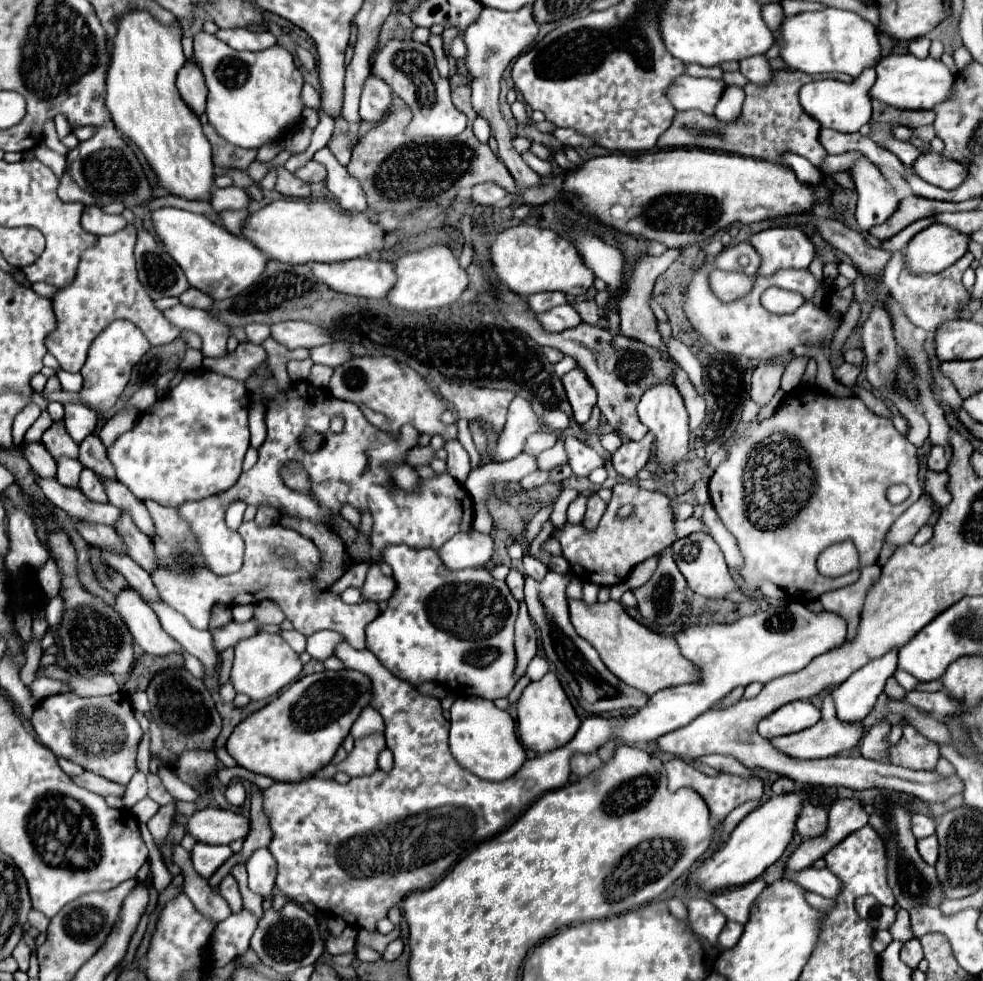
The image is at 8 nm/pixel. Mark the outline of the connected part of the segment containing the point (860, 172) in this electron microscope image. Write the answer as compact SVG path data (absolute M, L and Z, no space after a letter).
M860 157L858 161L854 161L848 173L858 193L858 207L856 207L858 227L868 231L878 223L884 223L898 207L894 187L882 177L878 167L870 163L866 157Z

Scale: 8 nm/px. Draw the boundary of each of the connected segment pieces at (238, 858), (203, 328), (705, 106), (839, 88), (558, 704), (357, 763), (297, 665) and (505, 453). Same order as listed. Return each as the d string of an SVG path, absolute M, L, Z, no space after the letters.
M258 789L252 795L252 809L250 809L250 819L252 819L252 829L250 835L244 839L244 847L240 853L232 855L212 877L210 877L210 885L216 887L236 863L246 863L246 859L258 849L258 847L266 847L272 841L272 827L270 827L270 819L262 809L262 789Z
M178 303L164 311L164 317L180 329L192 329L202 337L202 353L204 357L222 357L226 353L226 343L230 337L230 329L212 317L208 311L186 307Z
M682 75L672 83L668 95L678 111L700 109L708 115L714 115L714 107L722 97L726 83L722 79L696 79Z
M874 69L862 71L862 75L858 79L854 79L852 83L842 83L842 81L834 81L834 79L812 81L800 89L800 105L804 107L804 111L808 115L812 115L816 121L820 121L822 127L836 129L842 133L854 133L862 125L866 125L872 117L872 105L870 105L868 91L874 85L874 81L876 81Z
M552 671L546 673L540 681L528 683L528 687L522 691L516 703L516 715L518 715L520 743L538 755L566 745L574 737L574 731L578 731L580 727L580 719L574 707L570 705L558 677Z
M368 735L360 741L356 741L354 751L340 765L330 763L319 770L315 776L329 779L333 778L338 771L348 773L350 777L372 775L374 769L378 769L378 755L382 749L386 749L384 735Z
M258 633L250 639L240 641L234 647L234 665L230 671L230 683L234 685L236 693L244 693L252 701L262 701L276 695L292 681L296 681L300 671L302 671L302 663L298 659L298 653L292 651L290 645L280 635Z
M516 396L510 409L508 409L508 421L506 427L496 443L496 449L490 453L490 459L514 459L524 451L528 435L536 433L540 429L540 421L534 415L532 407L526 403L526 399Z

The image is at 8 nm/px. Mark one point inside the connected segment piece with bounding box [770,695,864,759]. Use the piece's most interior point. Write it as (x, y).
(829, 736)

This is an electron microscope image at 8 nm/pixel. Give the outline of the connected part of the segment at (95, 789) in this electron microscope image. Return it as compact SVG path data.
M84 771L84 773L78 775L78 777L72 777L72 781L74 781L76 785L82 785L84 789L88 789L88 791L92 791L92 793L102 795L102 797L106 797L106 795L118 795L118 797L122 797L122 793L124 793L124 789L126 789L124 785L110 783L108 779L102 779L102 777L98 777L98 775L90 773L90 771Z

